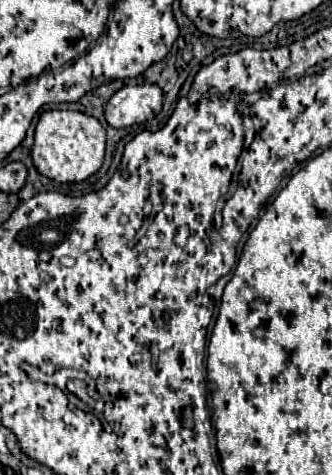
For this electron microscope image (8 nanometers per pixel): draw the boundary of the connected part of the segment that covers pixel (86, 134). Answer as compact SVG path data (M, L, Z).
M45 110L39 116L35 130L35 144L31 150L37 172L55 182L83 182L93 176L105 156L105 128L89 114L73 110Z

